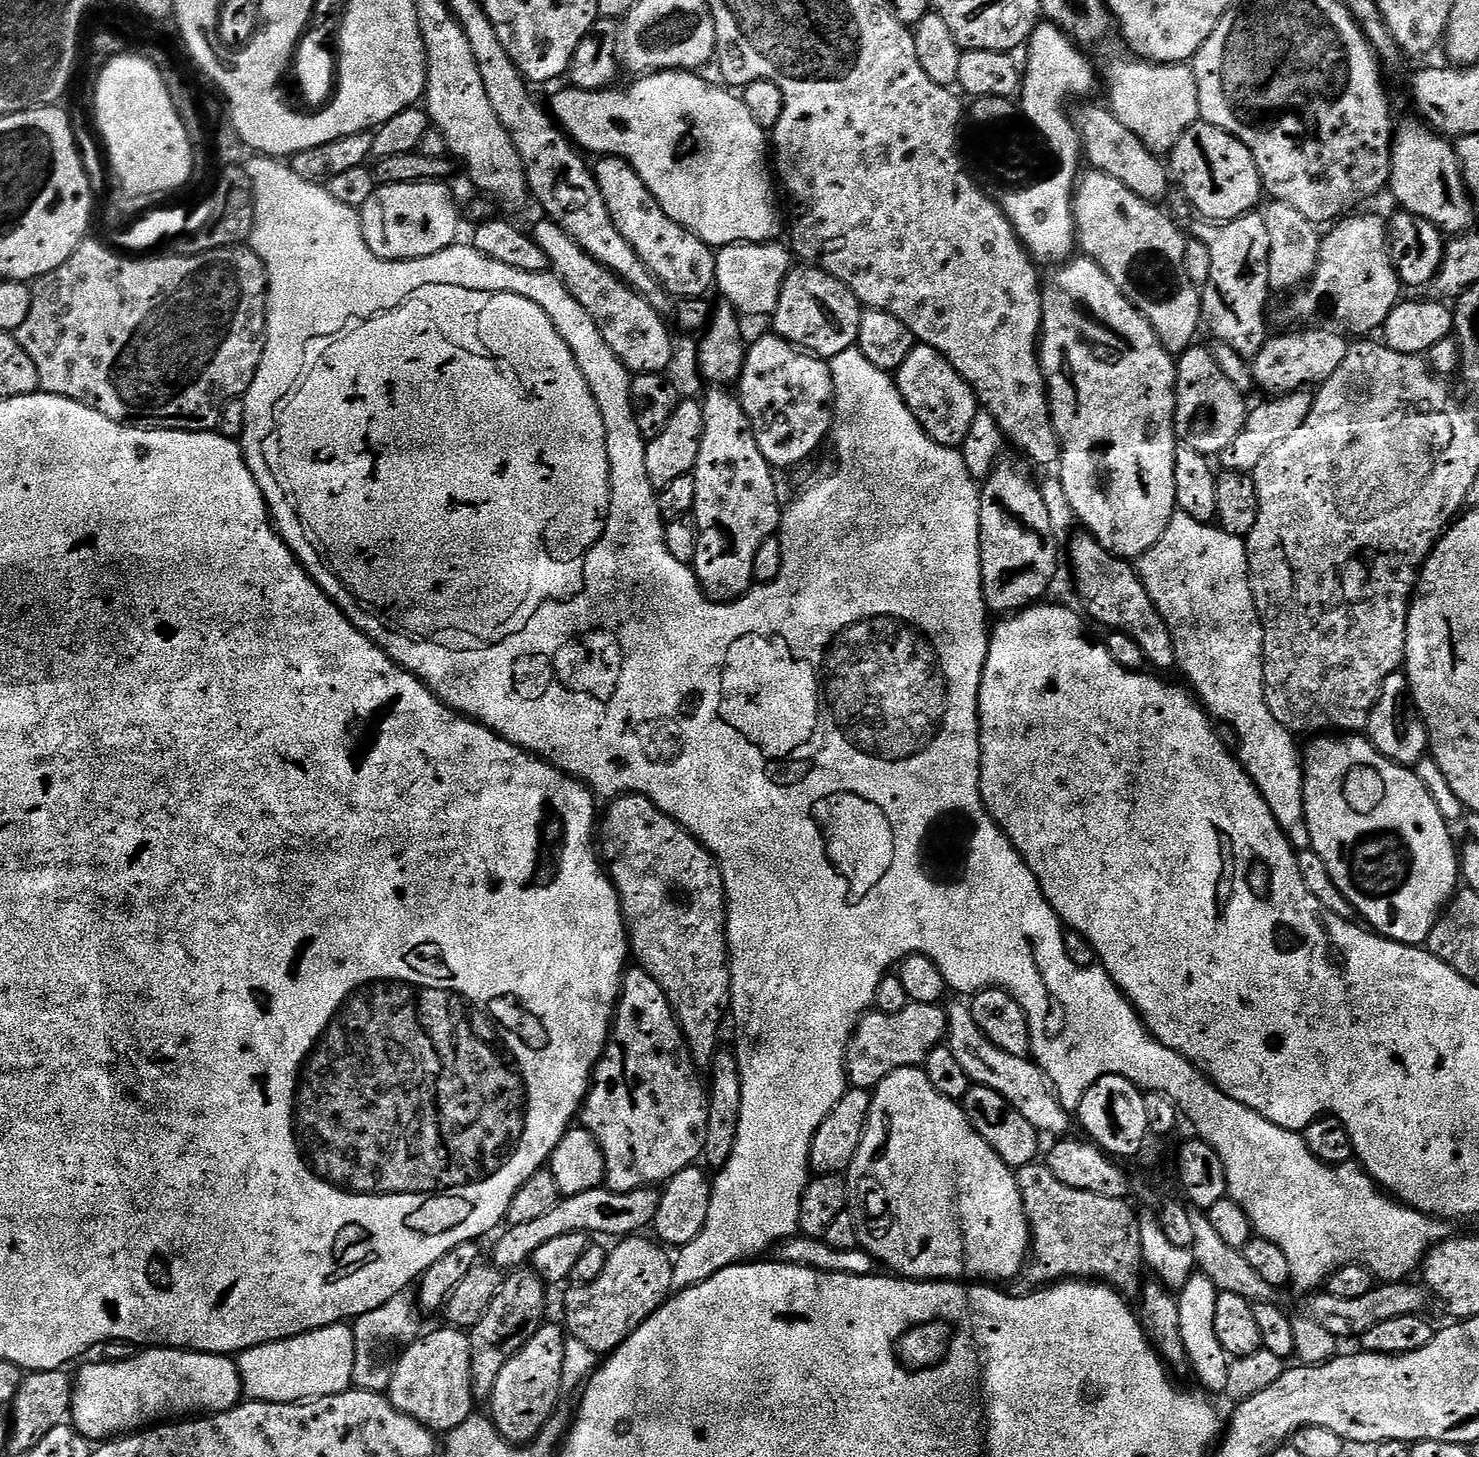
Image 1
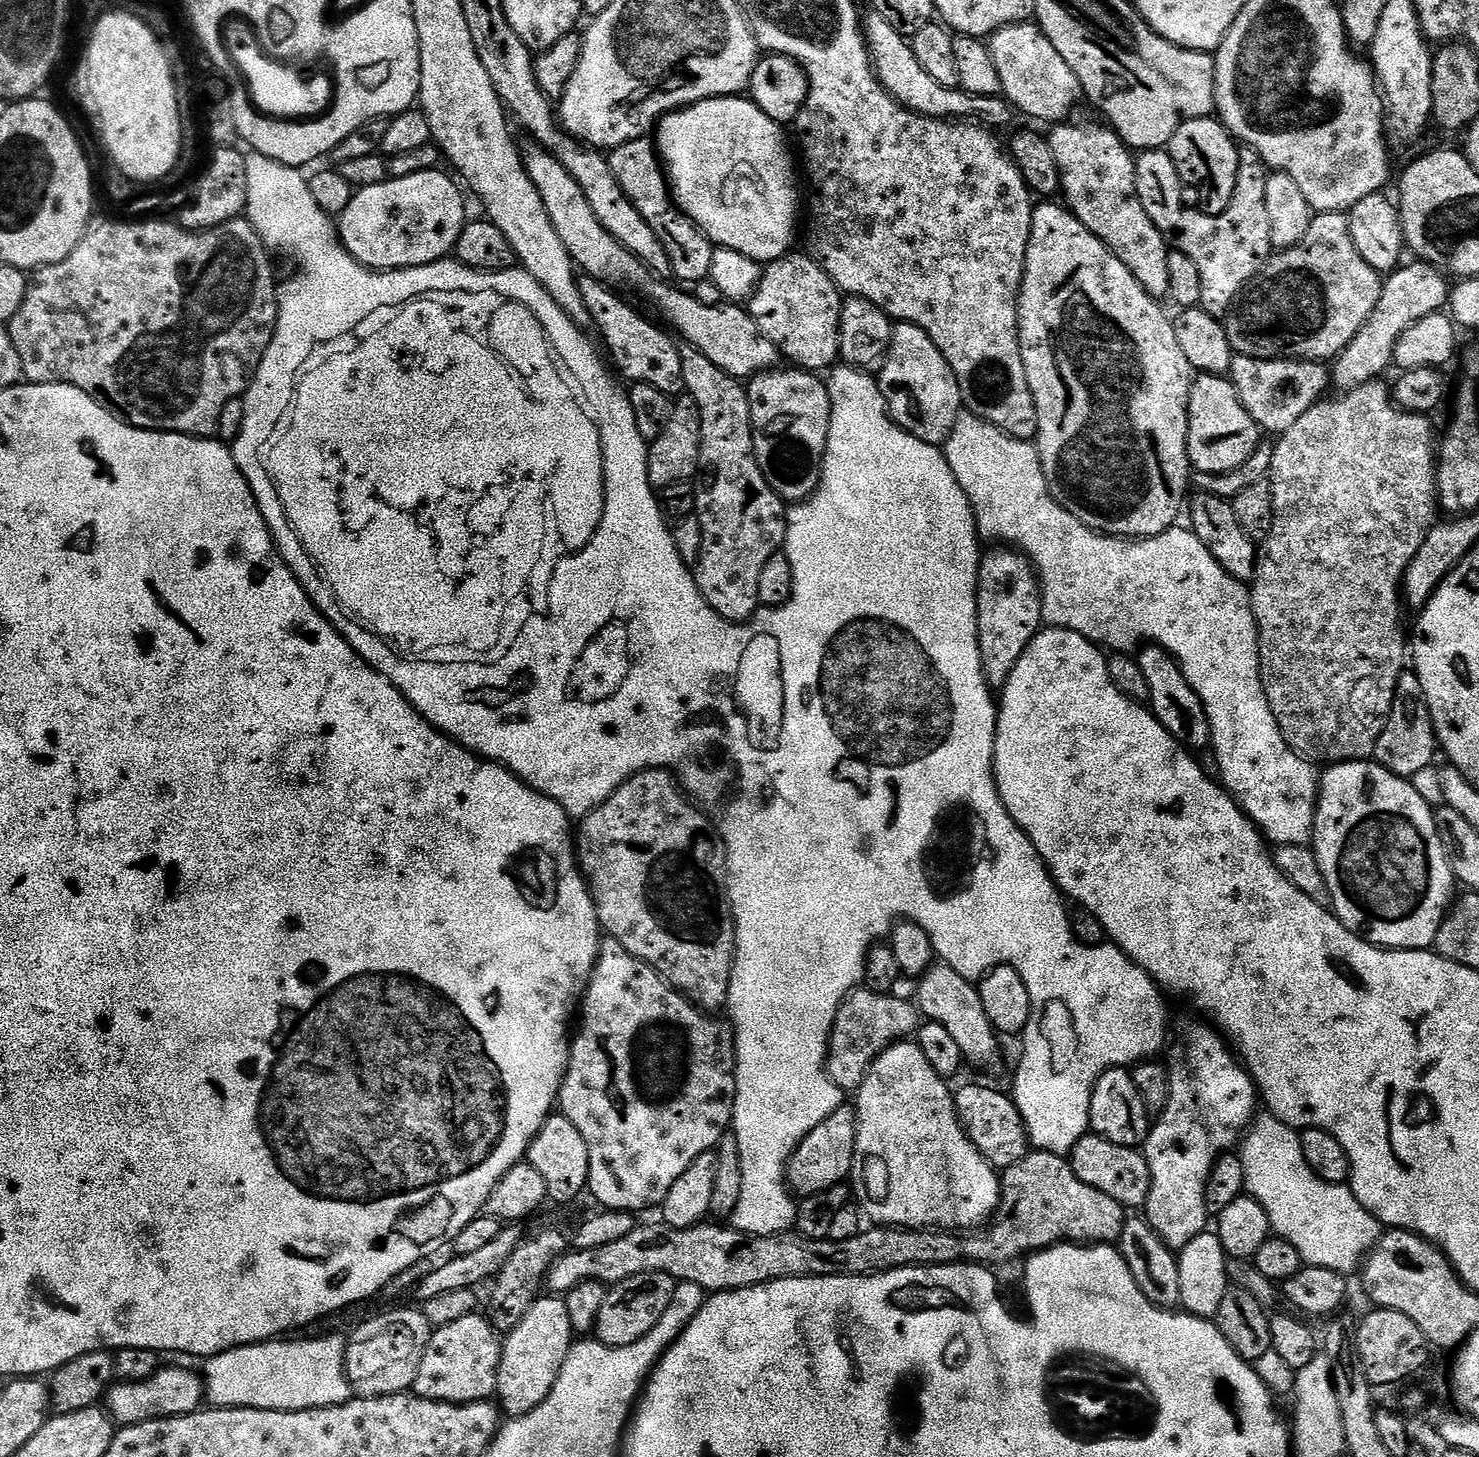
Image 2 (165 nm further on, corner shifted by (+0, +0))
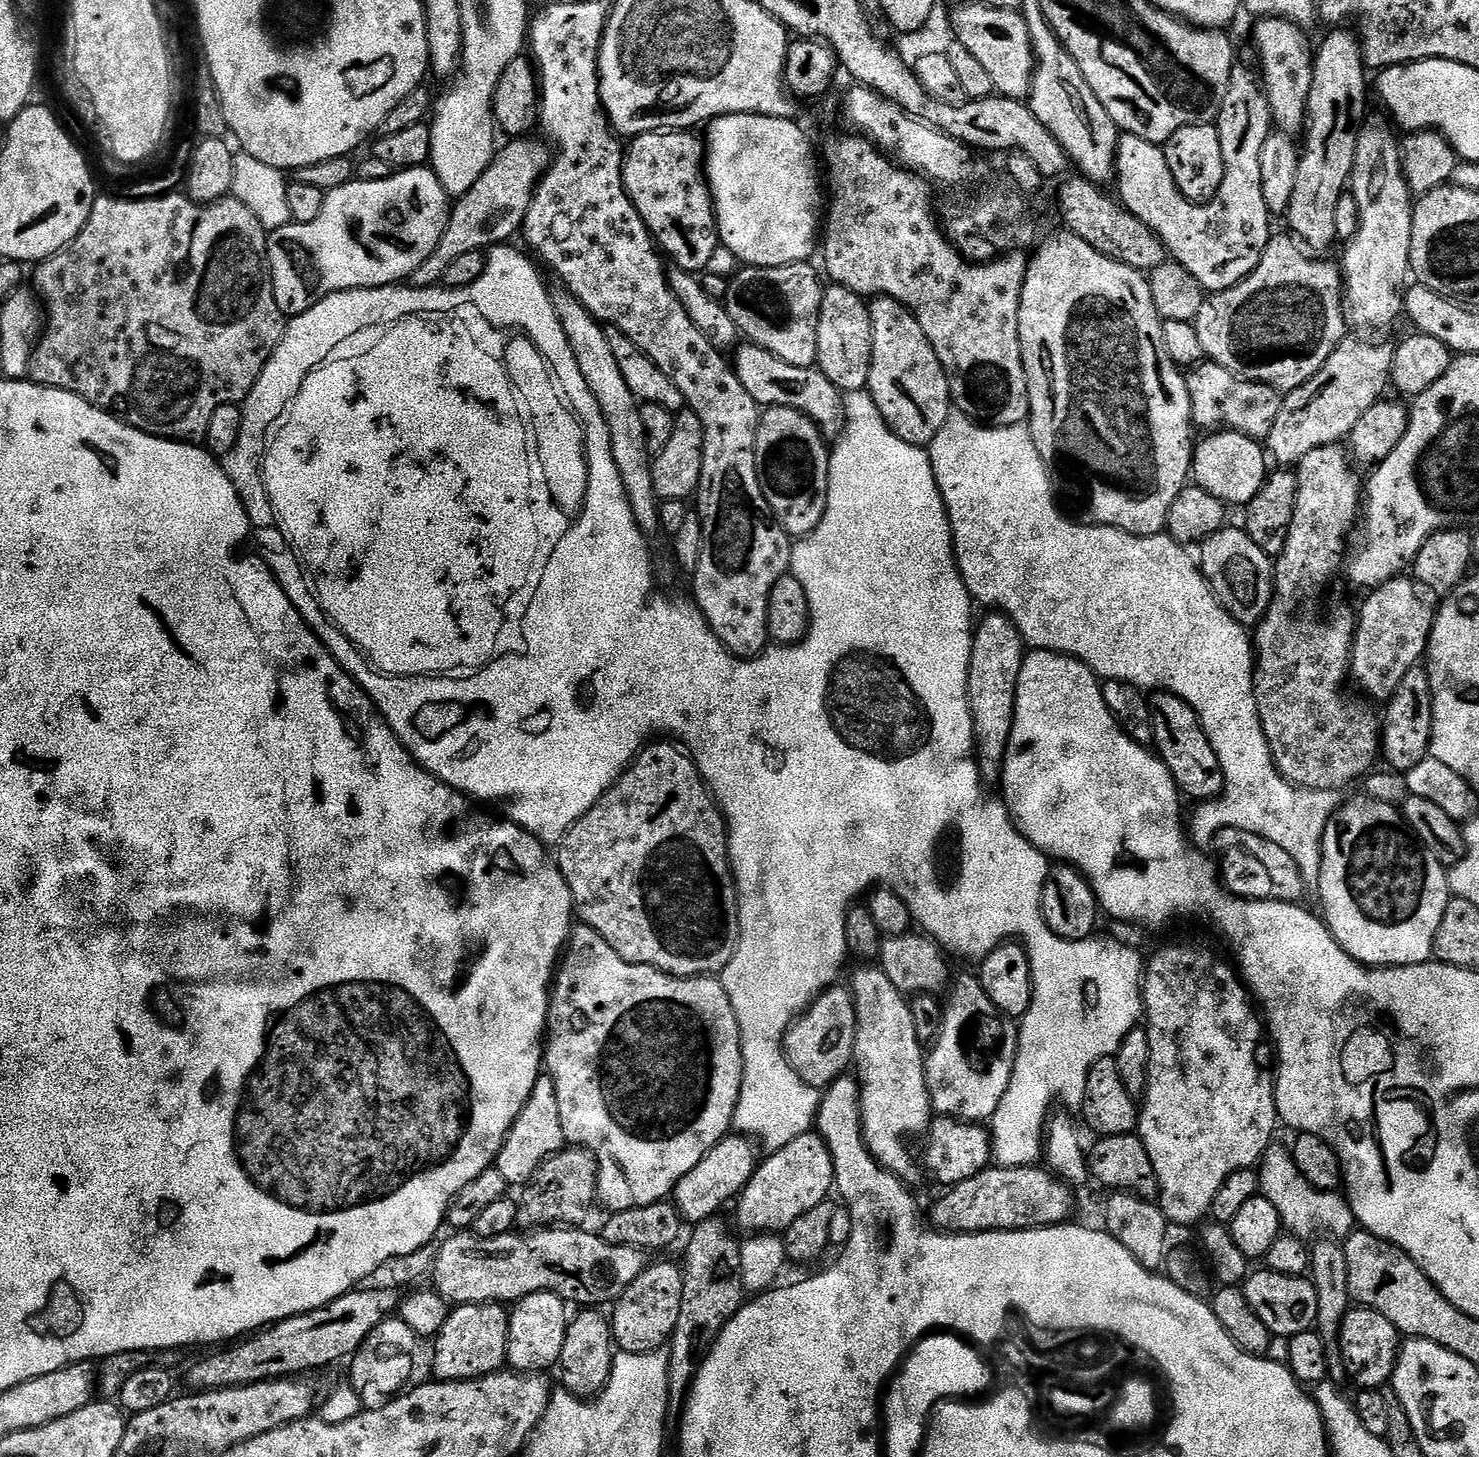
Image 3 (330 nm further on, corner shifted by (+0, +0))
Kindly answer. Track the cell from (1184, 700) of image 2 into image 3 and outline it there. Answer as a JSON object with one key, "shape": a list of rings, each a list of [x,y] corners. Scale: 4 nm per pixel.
{"shape":[[[1169,692],[1151,693],[1148,705],[1155,751],[1174,774],[1181,793],[1185,797],[1193,796],[1196,802],[1216,799],[1224,791],[1222,766],[1218,762],[1218,754],[1214,754],[1214,746],[1210,746],[1210,738],[1206,738],[1206,730],[1200,725],[1196,711],[1182,698]]]}

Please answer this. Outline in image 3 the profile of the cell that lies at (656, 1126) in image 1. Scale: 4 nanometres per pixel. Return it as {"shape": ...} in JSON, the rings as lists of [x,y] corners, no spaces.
{"shape":[[[580,922],[572,929],[550,989],[546,1072],[554,1078],[554,1090],[558,1090],[558,1111],[562,1114],[565,1141],[572,1146],[588,1148],[598,1162],[596,1194],[599,1203],[605,1204],[609,1213],[650,1206],[659,1200],[668,1200],[675,1193],[678,1182],[682,1182],[682,1178],[686,1178],[686,1174],[690,1174],[690,1170],[694,1170],[694,1166],[698,1166],[698,1162],[702,1162],[702,1158],[706,1158],[712,1147],[729,1135],[733,1127],[744,1073],[738,1018],[719,979],[712,976],[671,976],[650,966],[626,962],[626,958],[622,958],[622,954],[618,954],[618,950],[614,950],[614,946],[610,946],[602,934],[598,934],[598,930]]]}

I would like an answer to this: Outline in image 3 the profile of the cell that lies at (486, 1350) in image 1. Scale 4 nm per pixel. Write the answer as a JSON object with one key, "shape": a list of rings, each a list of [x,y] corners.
{"shape":[[[566,1146],[558,1154],[554,1154],[532,1175],[530,1183],[523,1189],[524,1200],[519,1201],[518,1225],[524,1230],[535,1230],[545,1226],[552,1226],[559,1222],[564,1226],[576,1226],[592,1212],[592,1207],[597,1207],[598,1197],[598,1162],[588,1148],[579,1146]]]}

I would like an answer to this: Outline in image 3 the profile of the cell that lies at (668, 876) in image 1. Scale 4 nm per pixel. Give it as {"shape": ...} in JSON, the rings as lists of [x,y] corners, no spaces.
{"shape":[[[649,743],[609,792],[577,824],[572,825],[572,829],[558,845],[558,863],[572,891],[572,903],[579,919],[598,930],[598,934],[602,934],[602,938],[606,938],[606,942],[610,942],[610,946],[614,946],[614,950],[626,958],[626,962],[650,966],[659,972],[668,972],[671,976],[720,974],[730,958],[736,956],[736,947],[740,941],[740,897],[736,890],[736,876],[732,872],[732,859],[728,853],[728,822],[695,759],[683,747],[675,748],[672,745],[675,743],[656,743]]]}

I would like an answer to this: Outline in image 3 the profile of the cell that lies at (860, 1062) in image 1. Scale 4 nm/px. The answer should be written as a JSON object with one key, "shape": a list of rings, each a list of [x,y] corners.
{"shape":[[[833,986],[821,992],[784,1037],[784,1052],[792,1069],[811,1088],[827,1089],[853,1067],[856,1058],[856,1003],[851,991],[840,987]]]}

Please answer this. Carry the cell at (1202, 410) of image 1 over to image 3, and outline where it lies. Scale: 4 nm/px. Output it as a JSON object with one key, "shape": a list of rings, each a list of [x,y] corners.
{"shape":[[[1217,430],[1203,438],[1205,440],[1201,444],[1199,441],[1192,453],[1191,479],[1195,487],[1206,490],[1206,494],[1214,494],[1214,498],[1218,498],[1226,506],[1247,506],[1254,494],[1262,490],[1262,482],[1270,471],[1265,445],[1241,432],[1227,430]]]}

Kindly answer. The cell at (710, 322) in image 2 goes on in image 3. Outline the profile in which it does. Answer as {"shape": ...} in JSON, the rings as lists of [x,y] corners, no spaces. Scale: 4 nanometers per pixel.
{"shape":[[[751,342],[741,343],[734,355],[738,378],[756,404],[764,408],[793,408],[806,414],[820,425],[820,433],[825,441],[835,442],[843,436],[844,424],[848,421],[848,415],[844,412],[844,396],[834,382],[822,374],[819,366],[790,366],[790,362],[782,362],[782,358],[770,354],[770,350]]]}

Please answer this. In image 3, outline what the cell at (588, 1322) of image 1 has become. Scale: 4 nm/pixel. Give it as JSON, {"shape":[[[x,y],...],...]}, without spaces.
{"shape":[[[649,1263],[611,1309],[612,1338],[617,1349],[620,1352],[661,1351],[671,1341],[678,1326],[678,1310],[682,1310],[683,1289],[684,1273],[679,1263]]]}

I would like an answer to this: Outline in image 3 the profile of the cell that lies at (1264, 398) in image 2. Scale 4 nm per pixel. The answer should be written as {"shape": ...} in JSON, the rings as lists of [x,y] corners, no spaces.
{"shape":[[[1211,362],[1197,364],[1187,373],[1186,379],[1190,390],[1192,423],[1197,429],[1205,428],[1203,431],[1211,434],[1225,428],[1229,432],[1241,432],[1259,441],[1263,441],[1270,430],[1274,430],[1282,399],[1282,393],[1276,388],[1257,380],[1244,380],[1226,370],[1226,366]]]}

